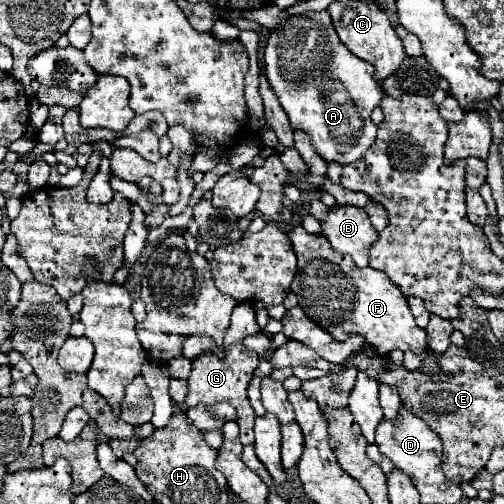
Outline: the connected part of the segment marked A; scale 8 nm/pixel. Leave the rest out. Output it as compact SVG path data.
M327 10L307 12L301 16L289 16L277 28L271 30L265 46L265 76L279 98L289 124L293 130L305 130L311 138L315 152L337 164L351 164L365 154L365 150L375 142L377 126L371 122L371 112L385 98L383 86L373 78L373 66L355 58L339 40L331 16Z

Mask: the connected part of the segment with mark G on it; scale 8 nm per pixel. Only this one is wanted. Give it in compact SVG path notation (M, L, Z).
M235 342L235 346L231 344L229 348L225 348L225 356L219 358L217 354L213 352L203 352L199 354L199 358L193 360L191 364L191 374L187 378L189 382L189 390L187 390L187 398L185 398L185 404L187 406L197 406L197 404L215 404L219 400L227 400L231 402L237 412L239 412L239 418L237 418L237 424L241 428L241 436L243 436L243 446L251 444L253 442L253 424L255 424L255 414L251 410L251 404L249 404L249 398L247 398L247 386L249 386L249 380L253 378L253 372L255 368L259 366L259 358L257 354L249 352L241 342Z

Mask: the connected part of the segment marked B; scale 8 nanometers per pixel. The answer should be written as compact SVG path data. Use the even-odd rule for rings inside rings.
M333 206L329 208L329 214L325 220L321 220L321 234L331 242L333 250L341 254L349 254L359 268L367 266L367 246L375 242L375 228L369 222L369 216L363 208L357 206Z

